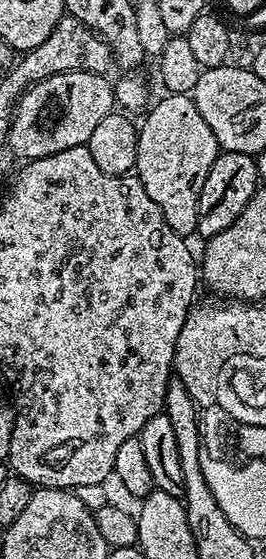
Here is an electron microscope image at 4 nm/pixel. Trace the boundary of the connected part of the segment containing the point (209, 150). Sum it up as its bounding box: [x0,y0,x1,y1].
[134,93,221,239]

